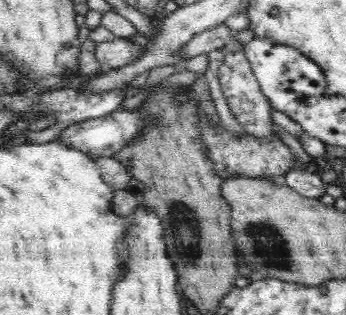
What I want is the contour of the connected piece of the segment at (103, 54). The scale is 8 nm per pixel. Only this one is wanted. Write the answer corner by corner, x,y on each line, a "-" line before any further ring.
122,37
98,43
96,51
97,60
108,69
123,68
143,56
143,46

